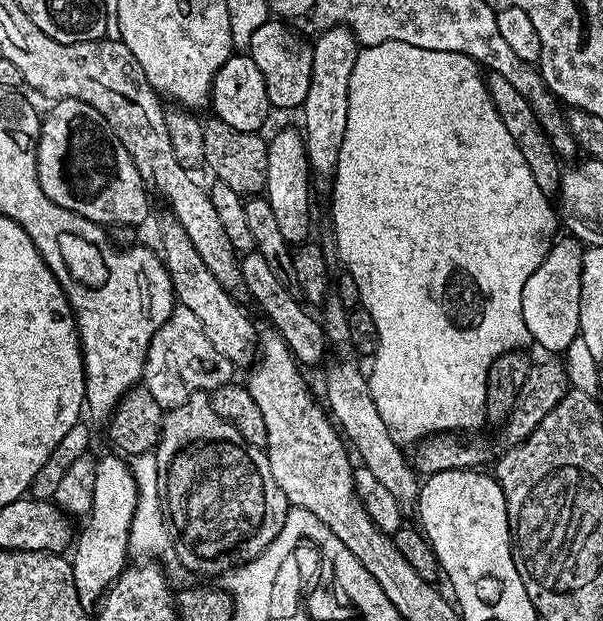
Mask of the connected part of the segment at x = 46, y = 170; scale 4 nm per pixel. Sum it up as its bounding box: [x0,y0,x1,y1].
[36,100,149,226]

